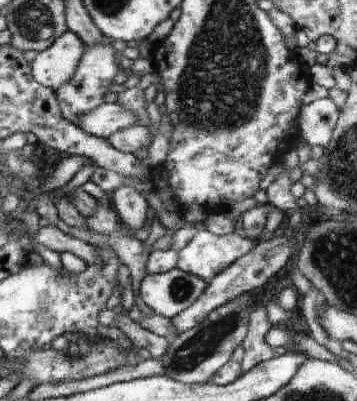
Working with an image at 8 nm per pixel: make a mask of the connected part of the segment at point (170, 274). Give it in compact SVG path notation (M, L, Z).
M174 267L165 273L148 273L139 292L156 315L173 319L205 291L207 282L199 276Z

